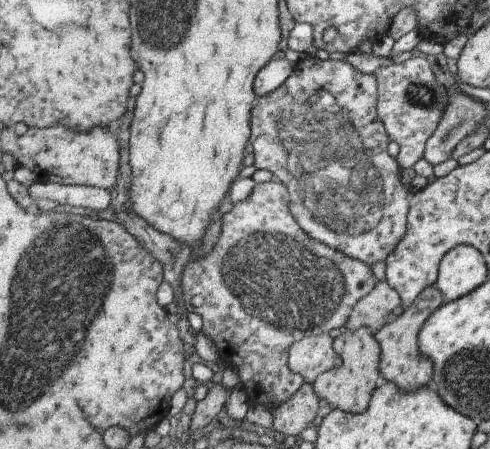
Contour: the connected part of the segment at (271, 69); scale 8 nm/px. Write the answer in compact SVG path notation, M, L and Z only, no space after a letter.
M286 57L272 60L264 68L264 72L260 72L260 76L256 80L258 96L266 96L266 94L271 95L278 92L297 71L297 65L298 63L288 60Z

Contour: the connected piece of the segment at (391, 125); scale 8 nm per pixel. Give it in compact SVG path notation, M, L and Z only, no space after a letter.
M424 56L382 66L373 74L378 78L378 116L384 123L388 136L392 141L396 141L400 148L396 162L402 170L413 168L414 164L423 158L426 141L434 134L448 106L448 90L436 80L432 67Z

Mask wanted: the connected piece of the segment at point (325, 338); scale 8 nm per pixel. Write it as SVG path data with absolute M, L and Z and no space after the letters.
M329 333L322 336L304 337L296 342L291 352L291 367L304 376L304 382L312 384L326 371L340 366L342 359L332 348L334 338Z

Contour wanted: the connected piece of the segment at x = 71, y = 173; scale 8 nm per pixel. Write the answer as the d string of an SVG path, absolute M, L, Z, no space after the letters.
M33 127L25 135L18 136L14 128L4 130L4 152L12 154L19 166L36 170L44 180L66 185L96 186L110 191L118 184L120 175L120 142L106 130L98 128L92 134L72 128Z

